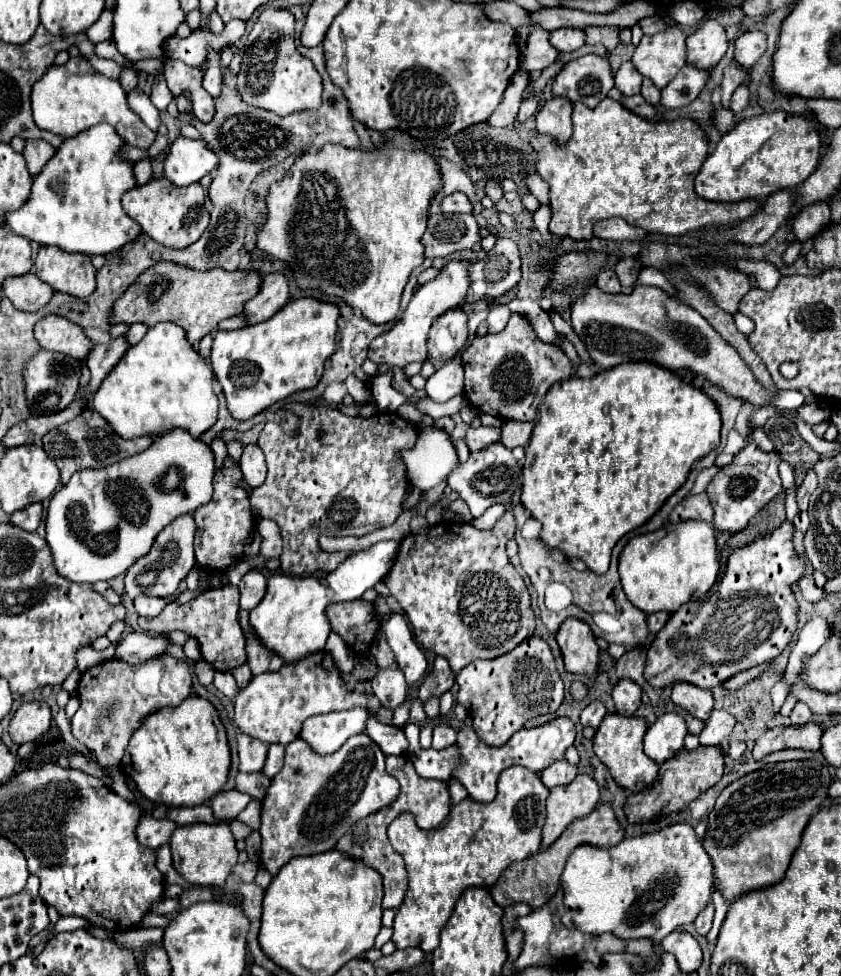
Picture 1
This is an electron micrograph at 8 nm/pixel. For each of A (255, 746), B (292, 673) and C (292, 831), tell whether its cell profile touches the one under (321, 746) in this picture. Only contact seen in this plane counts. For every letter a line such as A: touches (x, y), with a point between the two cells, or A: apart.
A: apart
B: touches (326, 713)
C: touches (328, 753)

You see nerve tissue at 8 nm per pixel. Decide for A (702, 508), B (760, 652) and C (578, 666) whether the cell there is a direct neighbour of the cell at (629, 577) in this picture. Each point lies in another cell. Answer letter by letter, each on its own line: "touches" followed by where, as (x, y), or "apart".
A: touches (691, 519)
B: touches (686, 603)
C: apart

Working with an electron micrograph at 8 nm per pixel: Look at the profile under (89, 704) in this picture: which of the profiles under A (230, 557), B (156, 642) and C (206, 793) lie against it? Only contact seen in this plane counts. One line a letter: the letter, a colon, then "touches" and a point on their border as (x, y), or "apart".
A: apart
B: touches (138, 663)
C: touches (144, 719)

